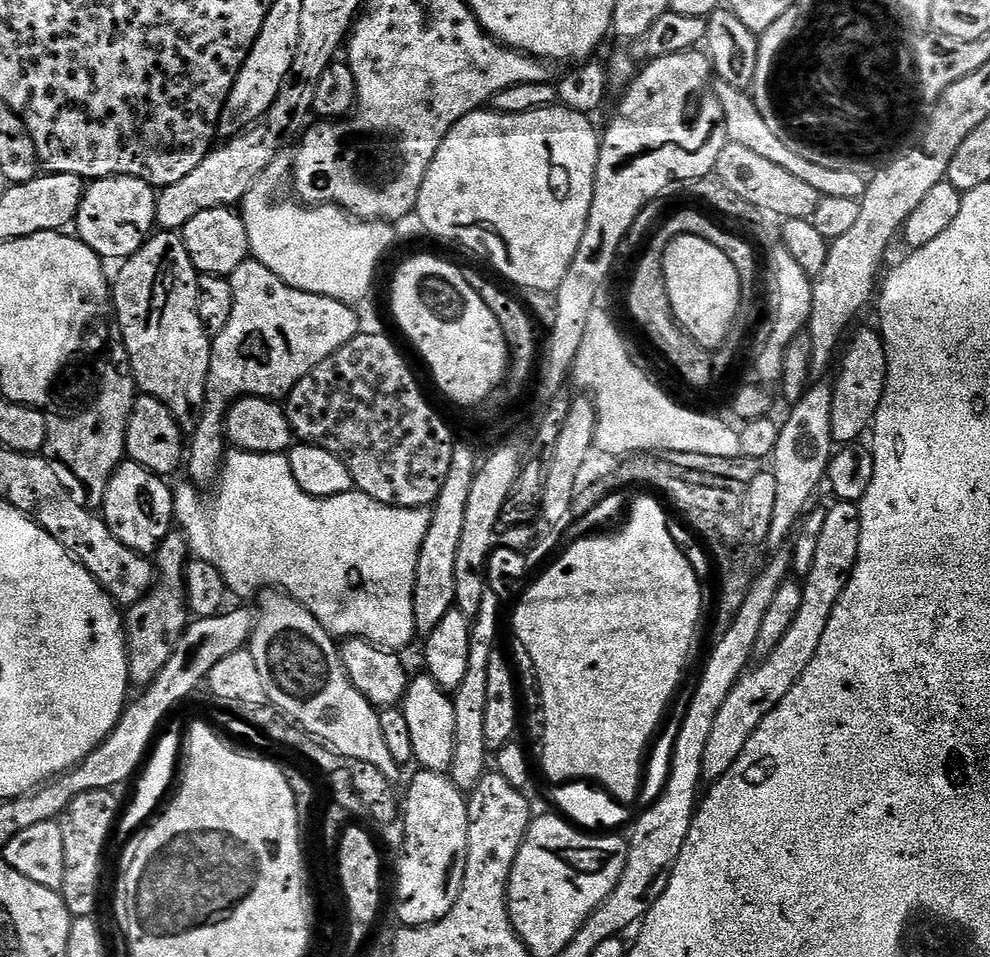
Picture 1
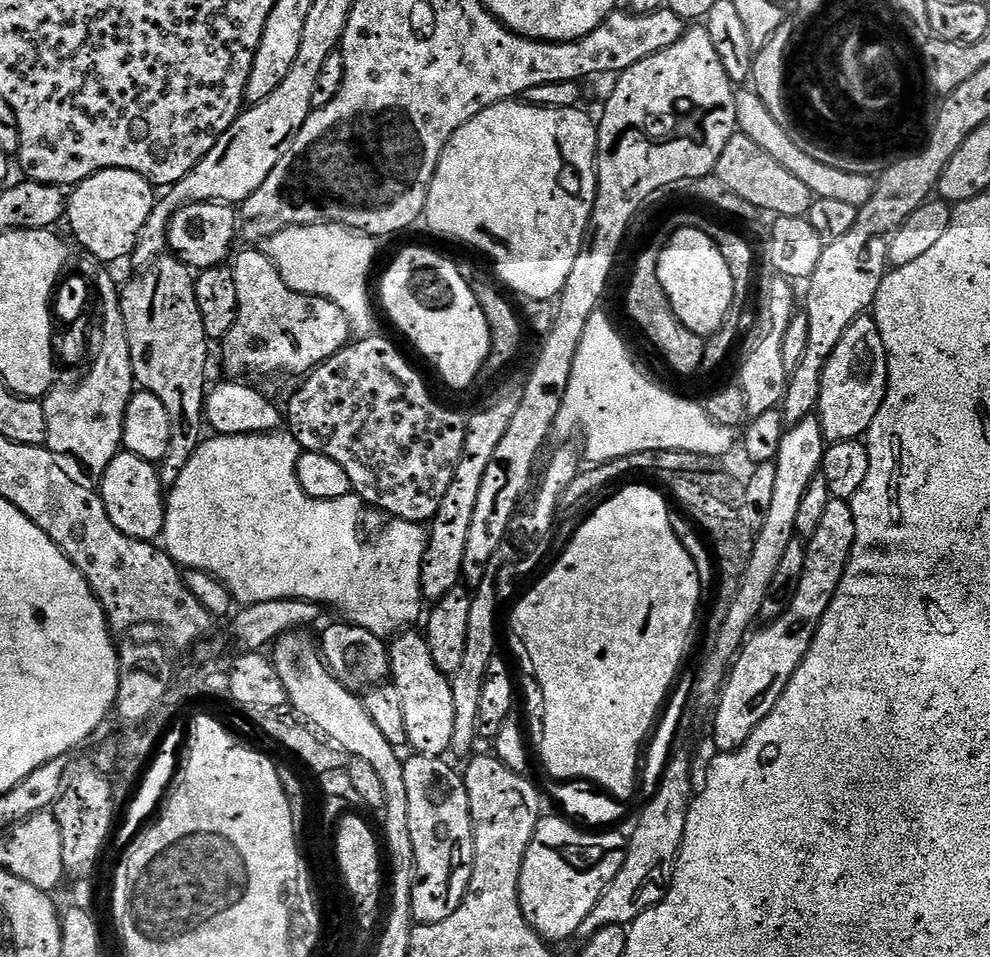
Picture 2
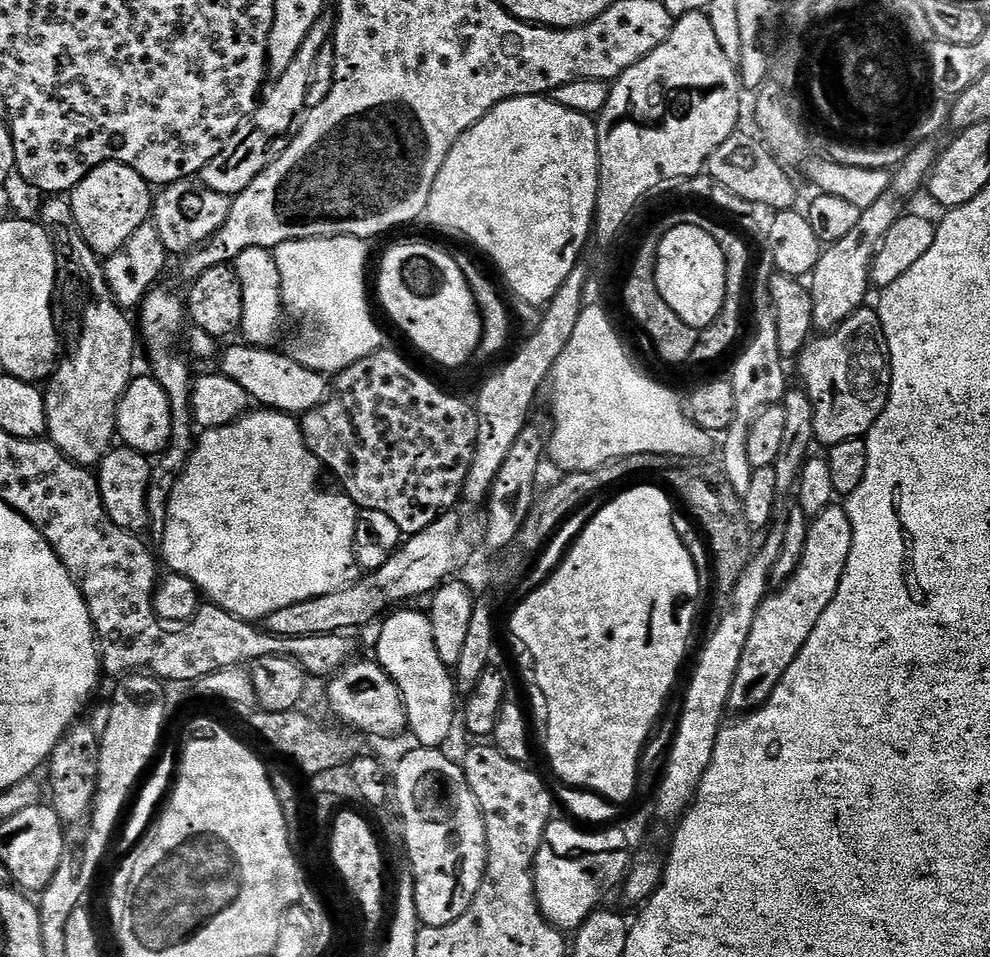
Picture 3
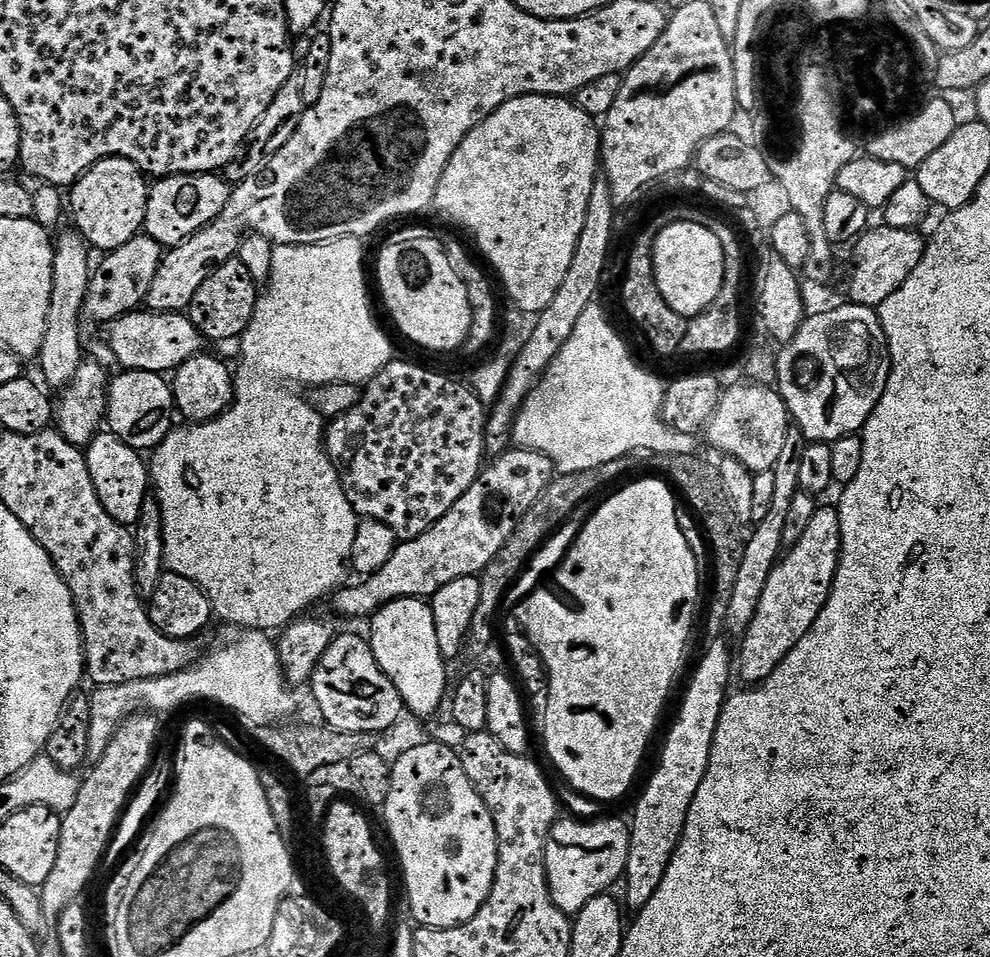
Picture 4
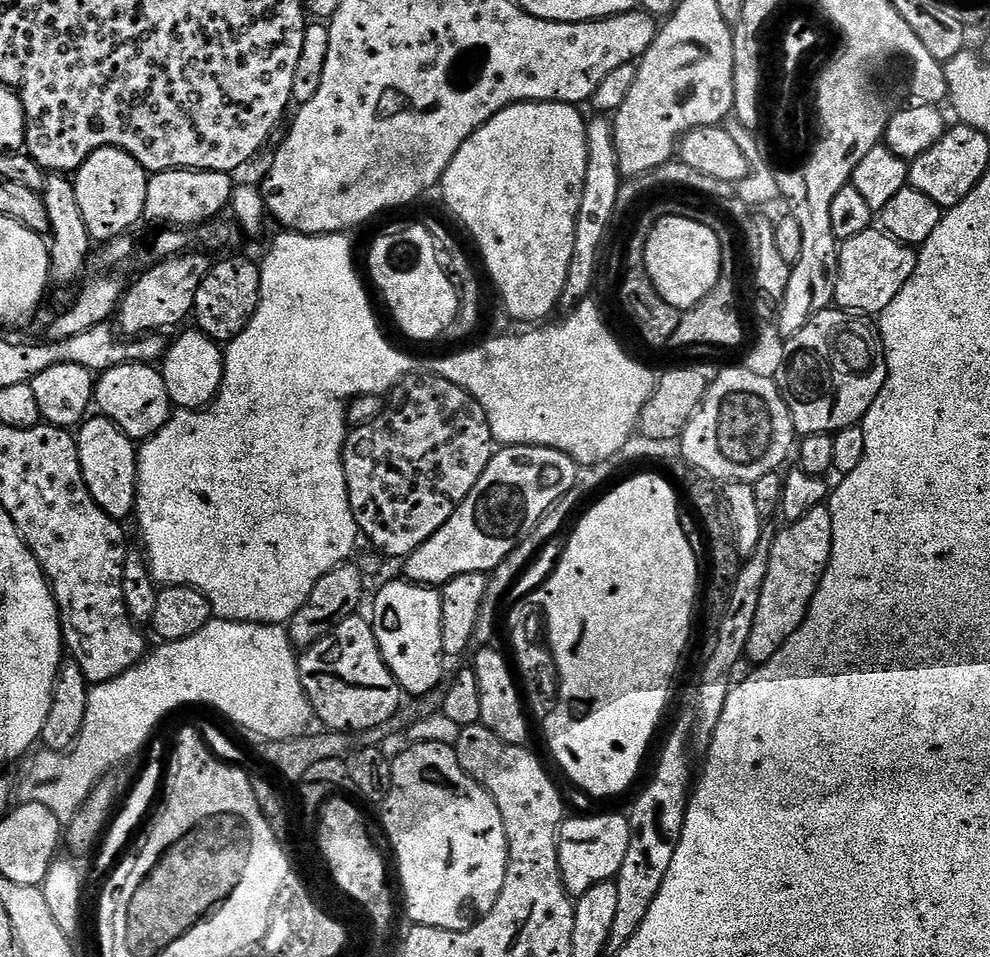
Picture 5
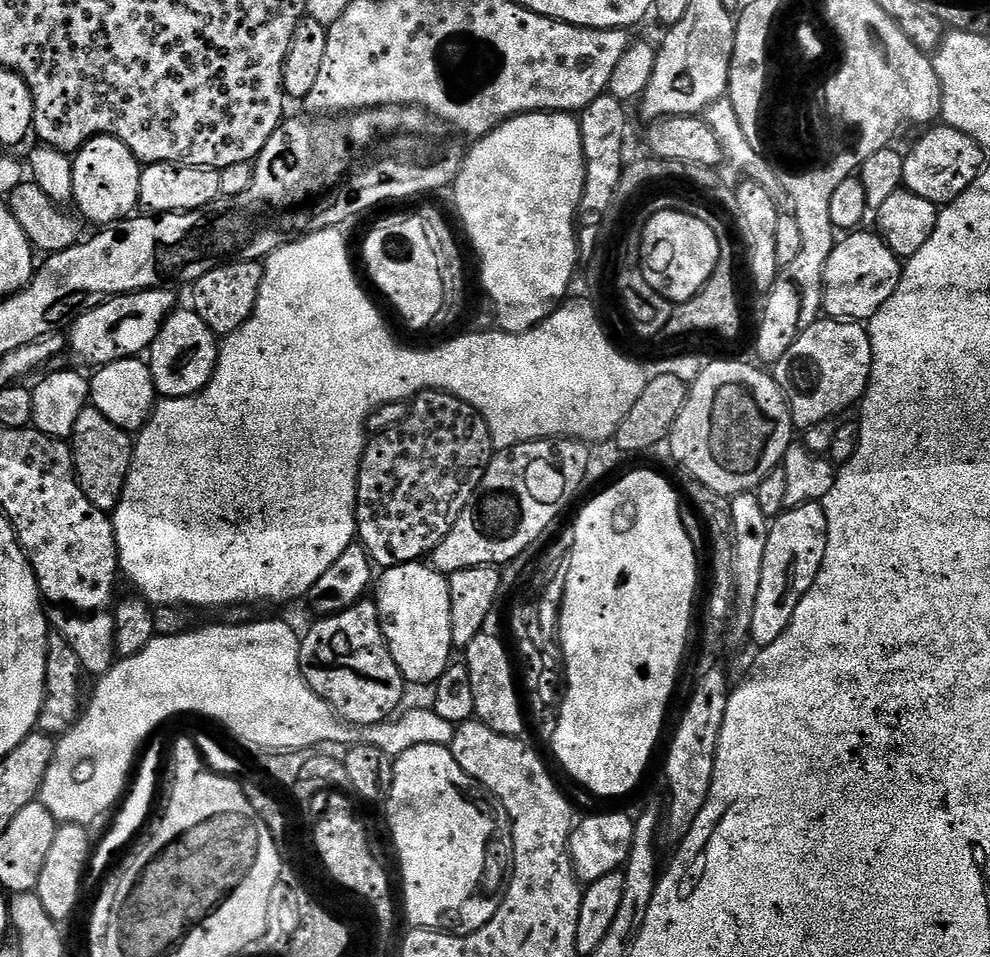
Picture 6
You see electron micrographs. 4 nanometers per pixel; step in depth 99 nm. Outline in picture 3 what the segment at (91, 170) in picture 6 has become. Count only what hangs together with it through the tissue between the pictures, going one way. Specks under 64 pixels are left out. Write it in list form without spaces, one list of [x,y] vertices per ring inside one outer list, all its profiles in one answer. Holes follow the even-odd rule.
[[[110,162],[95,168],[70,193],[74,210],[74,224],[96,251],[97,256],[107,258],[123,249],[124,243],[138,230],[149,223],[154,203],[154,192],[148,181],[132,169],[130,164]]]

